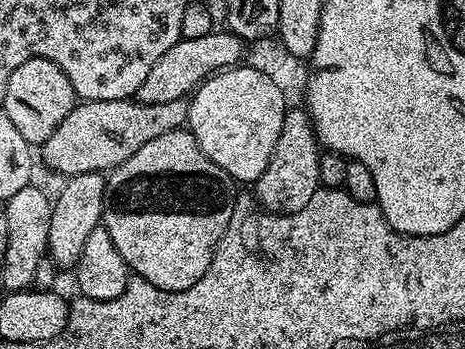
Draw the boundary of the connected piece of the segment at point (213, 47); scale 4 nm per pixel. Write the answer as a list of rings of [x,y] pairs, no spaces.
[[[228,31],[199,35],[199,39],[182,37],[171,47],[171,51],[159,55],[159,63],[151,67],[143,87],[137,92],[136,100],[143,103],[171,103],[171,99],[186,99],[208,77],[220,73],[222,69],[232,69],[242,64],[244,57],[241,56],[245,49],[246,42]]]

